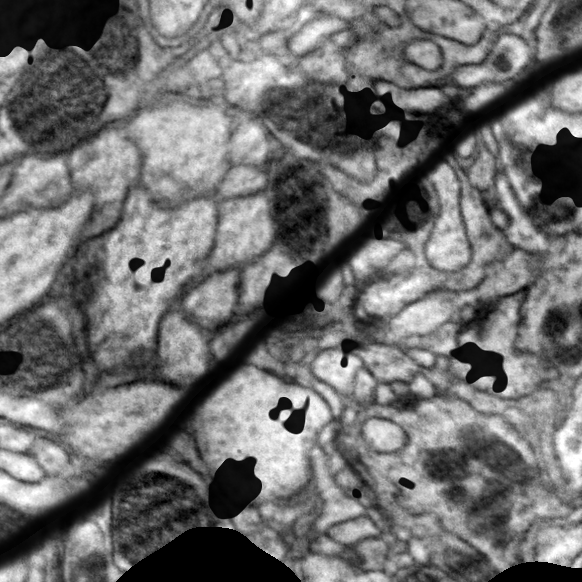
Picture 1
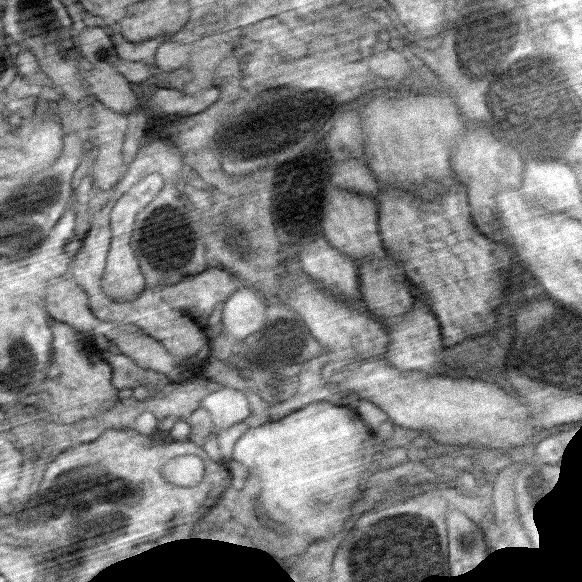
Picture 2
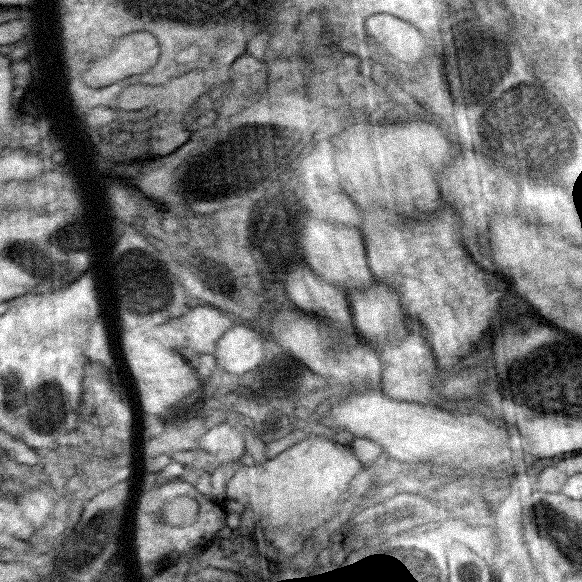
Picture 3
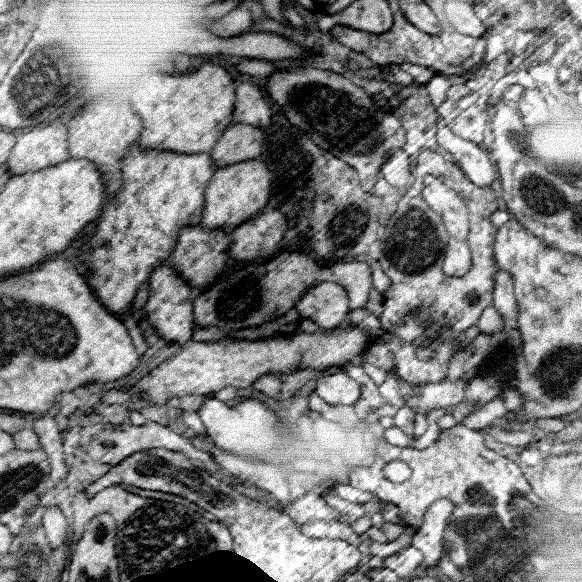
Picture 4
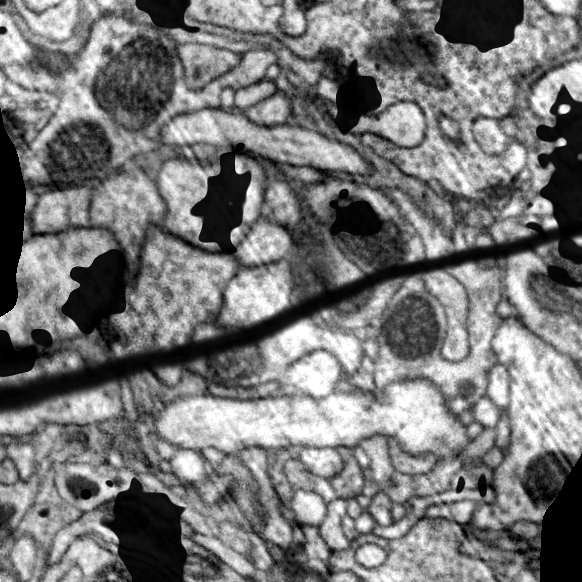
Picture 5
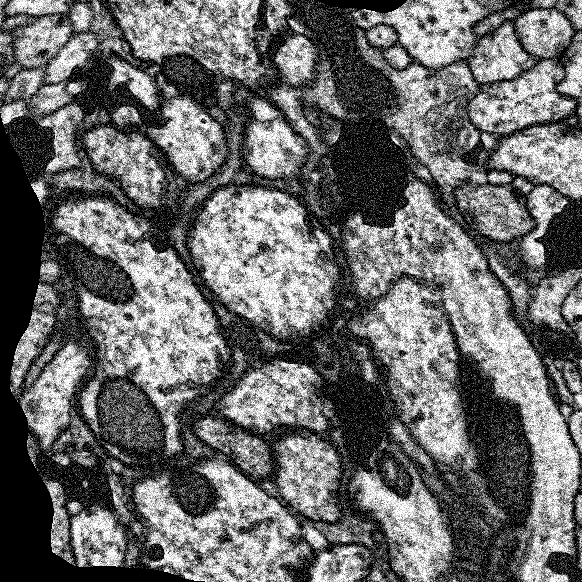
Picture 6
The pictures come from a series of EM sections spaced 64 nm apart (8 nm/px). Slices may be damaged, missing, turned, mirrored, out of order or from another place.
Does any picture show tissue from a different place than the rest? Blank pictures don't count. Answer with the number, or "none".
6

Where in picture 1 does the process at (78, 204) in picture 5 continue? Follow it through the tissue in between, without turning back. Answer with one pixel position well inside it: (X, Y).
(39, 183)

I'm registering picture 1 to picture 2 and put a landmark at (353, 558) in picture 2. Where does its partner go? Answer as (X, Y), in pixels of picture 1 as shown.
(212, 521)

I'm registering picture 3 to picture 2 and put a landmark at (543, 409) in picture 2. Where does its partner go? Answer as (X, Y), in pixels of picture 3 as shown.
(543, 437)

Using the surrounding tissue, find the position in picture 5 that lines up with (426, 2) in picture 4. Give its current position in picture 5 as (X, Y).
(459, 120)

